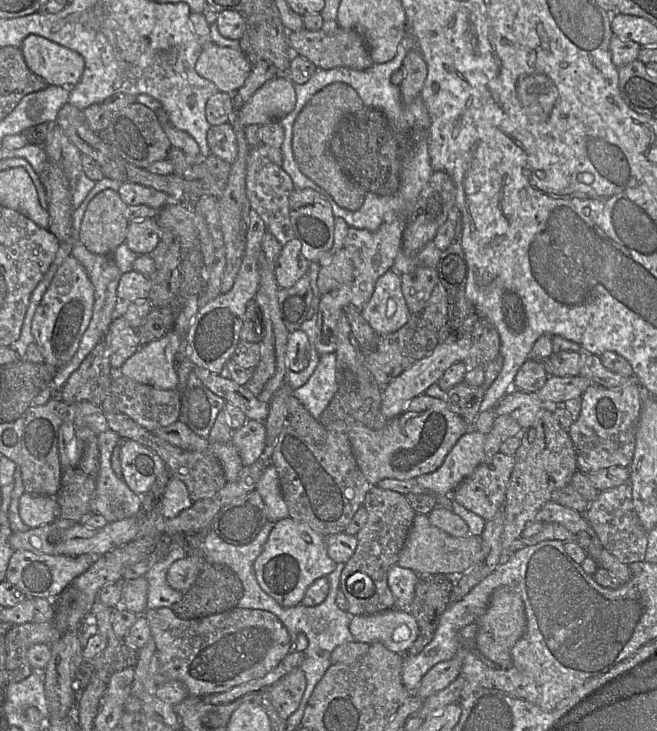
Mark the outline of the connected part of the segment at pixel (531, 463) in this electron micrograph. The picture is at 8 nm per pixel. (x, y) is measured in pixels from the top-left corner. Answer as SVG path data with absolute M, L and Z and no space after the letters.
M545 407L532 427L516 435L521 439L517 449L503 506L505 516L502 547L505 557L511 554L513 543L522 537L525 527L536 521L543 505L552 500L554 493L566 487L577 471L575 447L568 434L554 417L551 407Z

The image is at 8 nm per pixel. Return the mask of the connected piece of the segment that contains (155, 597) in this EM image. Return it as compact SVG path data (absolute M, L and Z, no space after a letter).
M181 548L173 549L163 560L150 566L144 575L148 582L147 609L171 607L179 601L186 592L170 587L167 582L167 572L176 560L187 557Z

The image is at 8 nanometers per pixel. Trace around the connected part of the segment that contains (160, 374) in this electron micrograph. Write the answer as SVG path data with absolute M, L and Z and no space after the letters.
M189 296L176 318L174 328L164 337L142 345L118 371L120 374L129 377L139 383L148 384L161 389L176 389L178 386L178 374L175 370L175 354L178 351L182 338L187 338L189 328L200 309L198 296Z

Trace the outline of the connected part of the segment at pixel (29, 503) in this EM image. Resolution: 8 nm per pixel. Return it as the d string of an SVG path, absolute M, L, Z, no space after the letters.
M24 492L19 499L19 515L29 528L50 524L57 515L56 499Z

